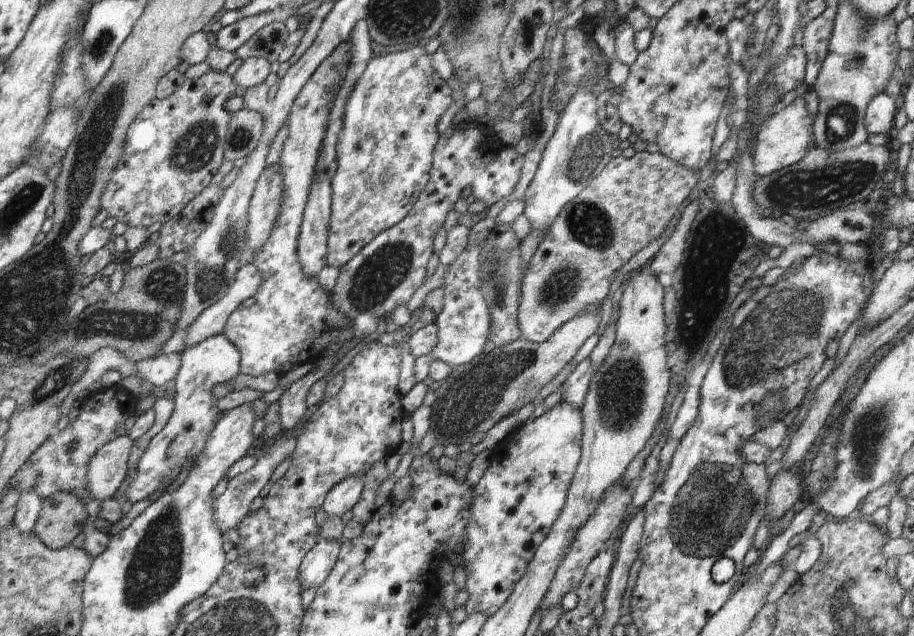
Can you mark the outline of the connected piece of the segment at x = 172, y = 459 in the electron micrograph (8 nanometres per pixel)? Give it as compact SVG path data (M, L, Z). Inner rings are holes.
M224 334L210 336L208 340L186 348L181 353L181 368L178 372L175 386L174 410L168 423L152 440L143 452L136 467L136 474L132 482L128 482L128 488L124 490L123 501L138 502L153 494L170 480L175 480L180 474L181 468L188 460L196 464L200 454L204 452L204 446L212 428L219 420L221 414L216 408L216 399L212 396L212 388L216 384L228 383L234 380L240 373L240 352Z

